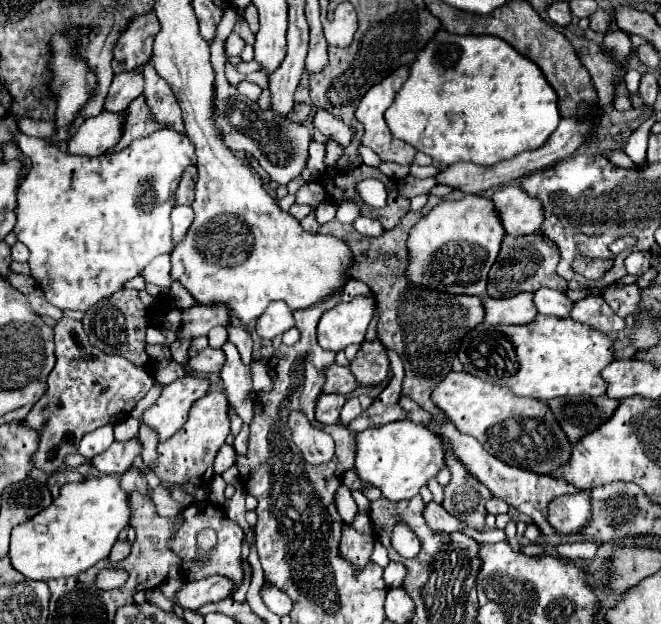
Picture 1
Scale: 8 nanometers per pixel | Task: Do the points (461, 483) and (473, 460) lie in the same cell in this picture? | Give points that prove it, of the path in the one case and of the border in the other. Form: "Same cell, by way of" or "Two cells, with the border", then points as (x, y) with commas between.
Two cells, with the border (451, 451), (461, 461), (461, 465), (464, 465), (465, 469), (473, 477), (477, 478), (477, 481), (483, 482), (484, 486), (492, 491), (493, 497)

